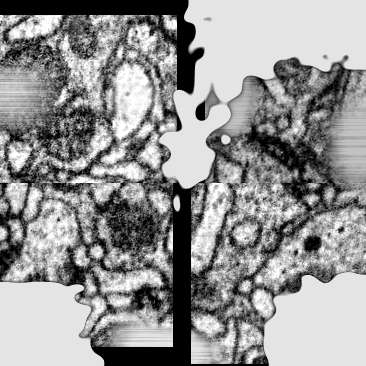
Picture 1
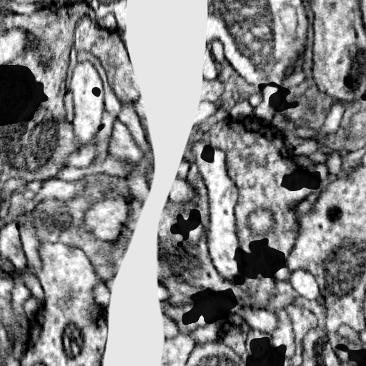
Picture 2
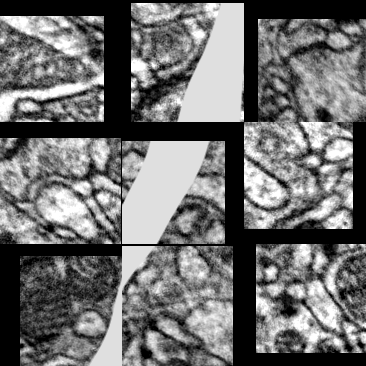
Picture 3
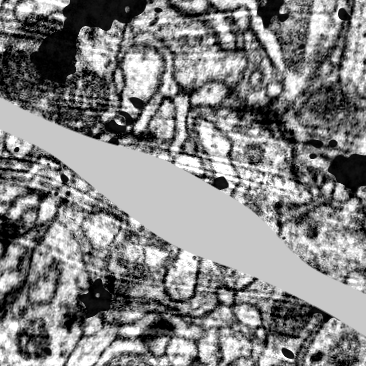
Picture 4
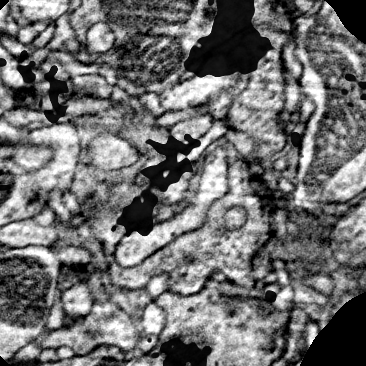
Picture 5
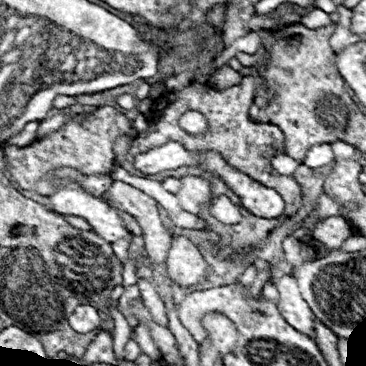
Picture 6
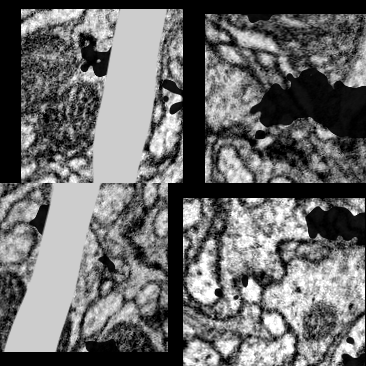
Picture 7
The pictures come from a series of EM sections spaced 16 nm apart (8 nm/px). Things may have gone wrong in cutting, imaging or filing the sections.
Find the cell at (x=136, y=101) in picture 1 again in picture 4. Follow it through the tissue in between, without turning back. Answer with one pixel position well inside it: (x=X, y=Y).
(x=142, y=65)

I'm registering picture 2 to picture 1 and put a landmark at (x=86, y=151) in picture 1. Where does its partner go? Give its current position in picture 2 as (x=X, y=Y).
(x=53, y=157)

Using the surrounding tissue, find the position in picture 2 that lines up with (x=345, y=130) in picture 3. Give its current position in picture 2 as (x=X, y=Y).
(x=322, y=278)

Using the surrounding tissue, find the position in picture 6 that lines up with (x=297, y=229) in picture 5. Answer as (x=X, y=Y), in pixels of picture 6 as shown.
(x=178, y=60)

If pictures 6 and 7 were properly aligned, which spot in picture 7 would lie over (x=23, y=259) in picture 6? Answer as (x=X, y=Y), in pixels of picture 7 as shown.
(x=64, y=59)

